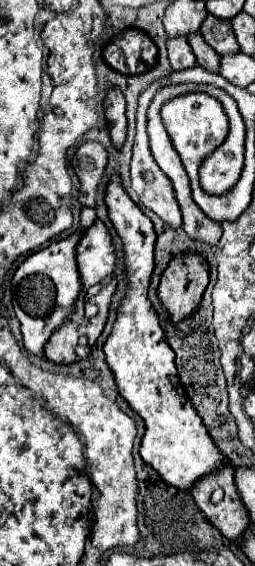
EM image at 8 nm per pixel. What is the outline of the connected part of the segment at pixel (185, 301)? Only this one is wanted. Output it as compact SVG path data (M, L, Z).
M198 254L176 256L160 278L158 298L170 316L170 324L192 316L208 286L208 264Z

